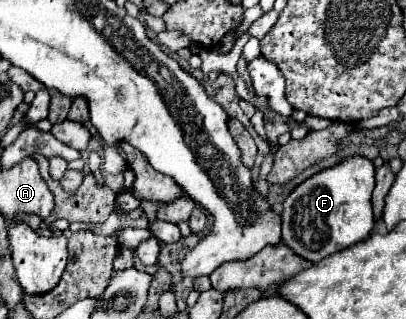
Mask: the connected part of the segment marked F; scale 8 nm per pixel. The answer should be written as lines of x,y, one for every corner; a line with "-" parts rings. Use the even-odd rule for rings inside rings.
354,156
344,160
342,164
328,168
324,172
314,174
306,182
302,182
286,200
284,200
284,212
282,212
282,242
292,248
298,256
320,262
322,258
344,250
352,244
358,244
366,240
374,228
374,212
372,212
372,190
374,190
374,166
370,160
362,156

